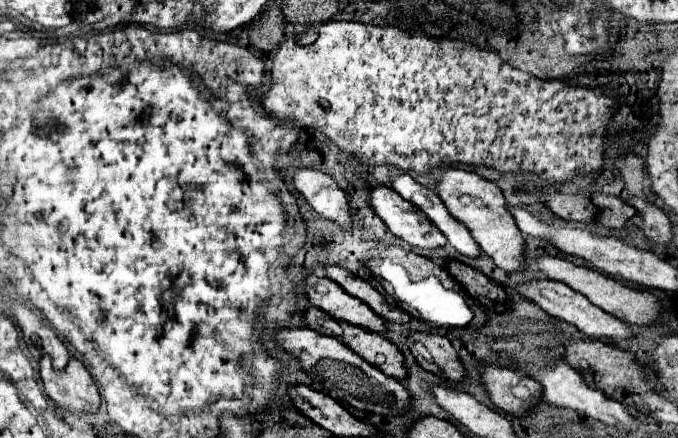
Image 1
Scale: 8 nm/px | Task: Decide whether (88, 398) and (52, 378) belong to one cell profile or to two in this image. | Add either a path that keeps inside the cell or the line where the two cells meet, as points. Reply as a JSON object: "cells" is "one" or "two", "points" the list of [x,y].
{"cells":"one","points":[[70,385]]}

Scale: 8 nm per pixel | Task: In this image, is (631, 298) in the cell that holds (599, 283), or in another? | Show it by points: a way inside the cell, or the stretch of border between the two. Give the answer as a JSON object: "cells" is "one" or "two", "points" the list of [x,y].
{"cells":"one","points":[[612,299]]}

